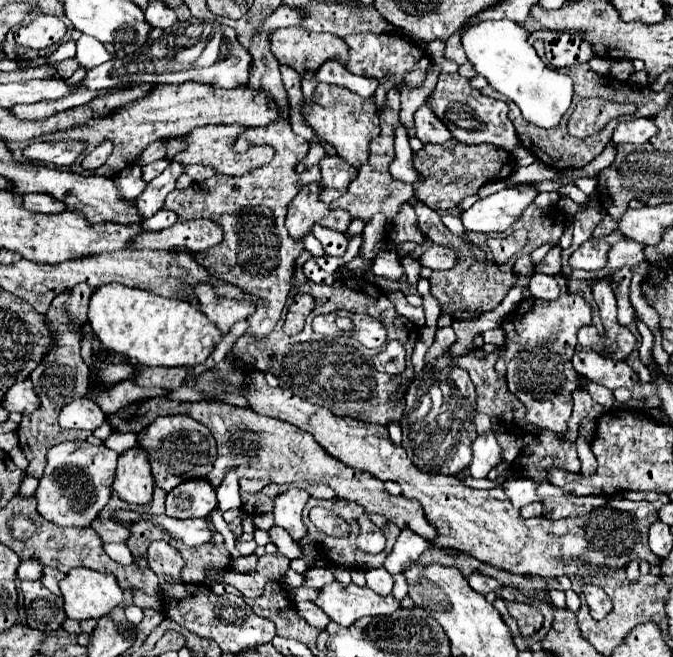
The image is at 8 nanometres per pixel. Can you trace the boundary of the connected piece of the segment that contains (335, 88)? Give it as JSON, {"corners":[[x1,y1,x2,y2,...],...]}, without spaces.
{"corners":[[319,83,313,93,313,99,305,101,303,113,305,113,309,127,317,135,321,135,327,143,331,143,337,149,337,155,353,167,359,167,367,161,367,155,369,155,367,145,381,131,379,117,377,117,377,105,373,105,373,99,365,99,339,85]]}

